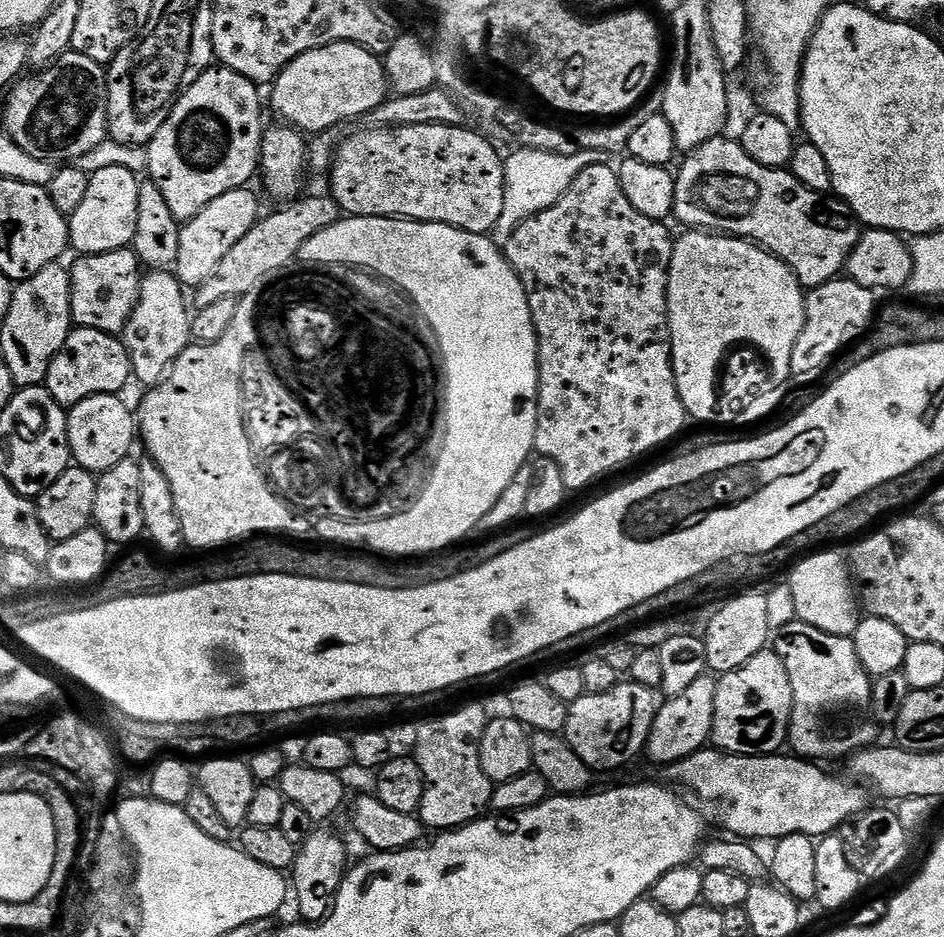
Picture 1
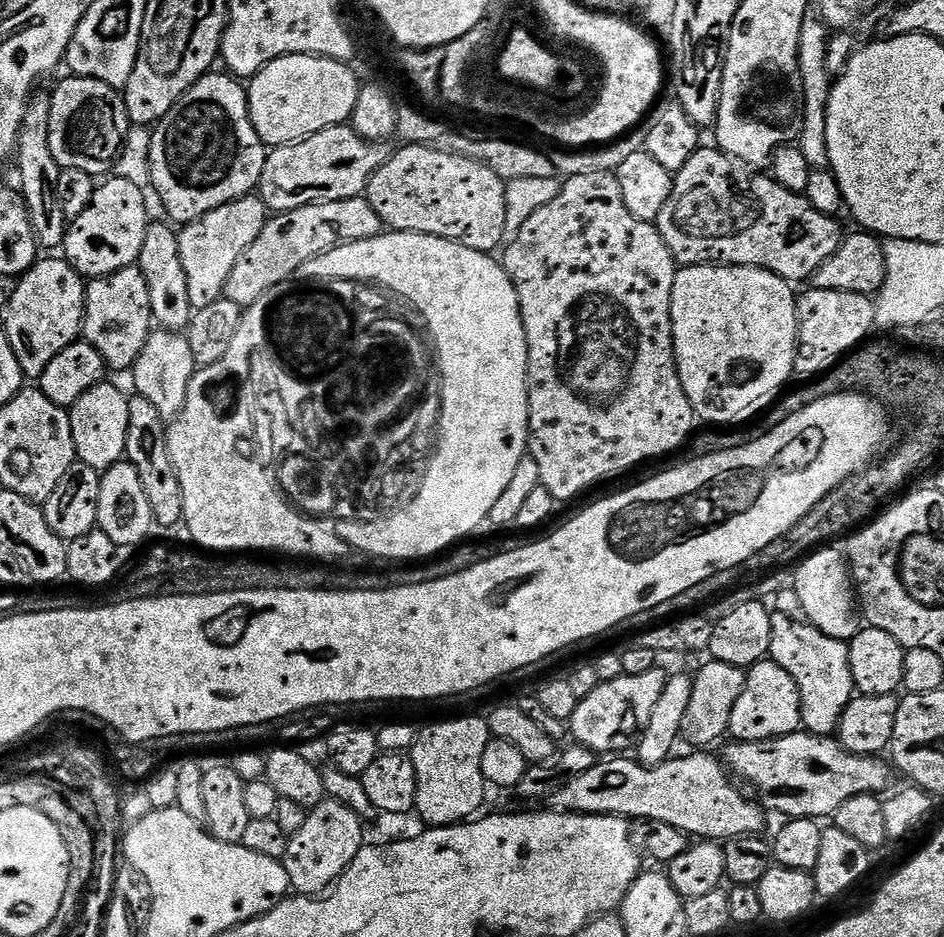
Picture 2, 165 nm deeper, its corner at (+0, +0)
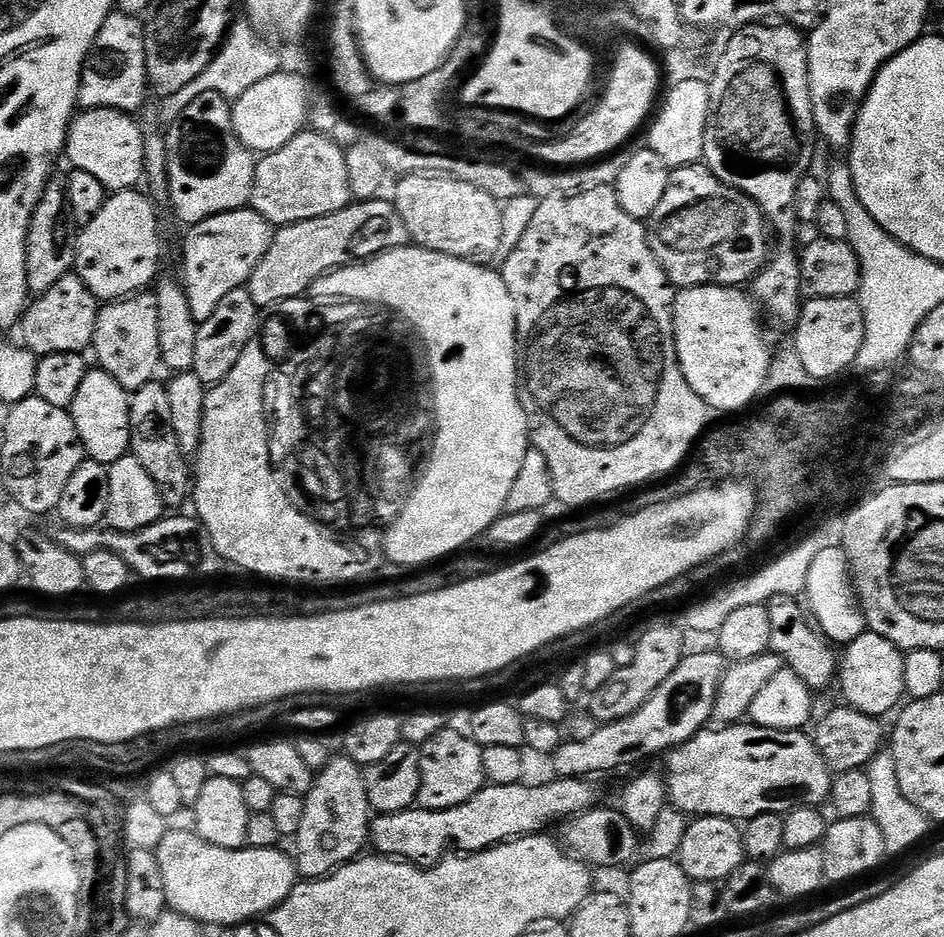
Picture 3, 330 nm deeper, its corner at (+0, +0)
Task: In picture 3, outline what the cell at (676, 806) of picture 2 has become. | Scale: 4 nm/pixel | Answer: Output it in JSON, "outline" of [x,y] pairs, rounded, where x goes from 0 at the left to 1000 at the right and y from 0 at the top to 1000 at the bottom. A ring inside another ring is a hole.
{"outline":[[[594,828],[585,830],[582,837],[569,835],[566,839],[553,836],[540,839],[517,837],[498,856],[489,856],[489,860],[481,860],[477,864],[451,864],[438,860],[430,867],[409,867],[399,870],[392,880],[392,896],[397,908],[405,914],[414,914],[422,918],[430,918],[434,922],[457,924],[471,917],[470,900],[476,896],[480,906],[488,910],[508,909],[513,905],[521,905],[524,901],[533,901],[536,896],[544,896],[549,892],[563,892],[577,887],[579,879],[596,877],[601,873],[622,866],[632,857],[631,841],[628,834],[613,828]]]}

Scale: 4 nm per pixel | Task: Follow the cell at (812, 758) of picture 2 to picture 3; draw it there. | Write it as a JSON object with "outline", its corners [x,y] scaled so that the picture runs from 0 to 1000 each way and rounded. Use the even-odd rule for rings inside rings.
{"outline":[[[781,771],[770,775],[751,775],[731,788],[720,798],[707,804],[708,852],[710,858],[730,872],[764,871],[770,875],[791,877],[803,869],[836,867],[852,858],[869,860],[880,851],[883,825],[864,798],[859,784],[846,781],[821,781],[804,777],[796,771]]]}

